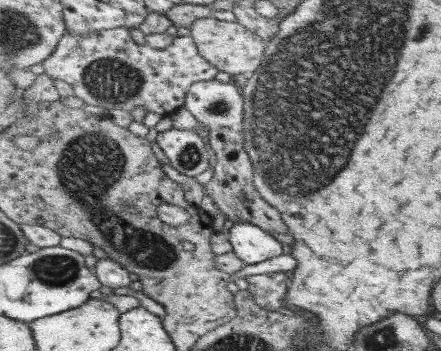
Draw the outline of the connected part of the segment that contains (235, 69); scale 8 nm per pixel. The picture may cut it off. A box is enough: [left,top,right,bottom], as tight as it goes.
[190,16,269,76]

